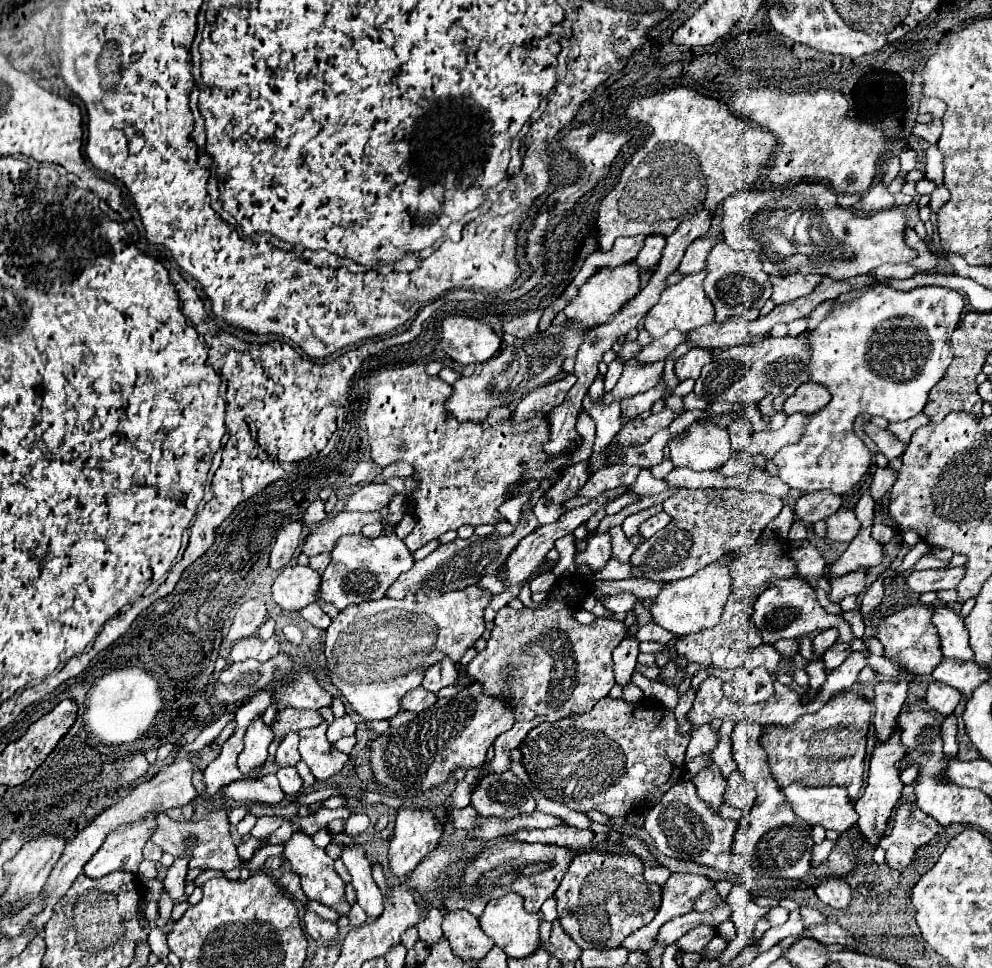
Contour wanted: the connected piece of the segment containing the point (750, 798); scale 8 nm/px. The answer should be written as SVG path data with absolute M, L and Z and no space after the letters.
M738 770L732 772L726 780L728 780L728 790L726 790L724 802L740 808L742 814L746 816L750 812L750 808L754 806L754 800L756 800L754 784L744 774L740 774Z

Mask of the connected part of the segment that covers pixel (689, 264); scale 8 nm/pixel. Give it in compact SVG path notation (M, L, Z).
M700 236L700 238L696 238L688 246L688 250L686 250L686 254L684 254L684 258L682 258L680 266L678 266L678 272L696 274L696 272L704 270L706 256L714 248L714 244L718 244L718 242L720 242L720 238L712 238L712 236Z

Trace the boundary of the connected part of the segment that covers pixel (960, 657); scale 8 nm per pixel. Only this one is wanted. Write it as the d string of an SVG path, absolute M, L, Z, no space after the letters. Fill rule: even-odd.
M936 606L932 622L938 628L946 658L954 658L958 662L968 662L974 658L974 652L968 644L968 630L958 614L946 606Z

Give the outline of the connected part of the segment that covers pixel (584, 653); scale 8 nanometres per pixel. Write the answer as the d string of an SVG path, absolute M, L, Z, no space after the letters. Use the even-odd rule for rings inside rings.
M572 574L560 578L550 590L546 608L512 610L510 606L504 606L498 610L492 638L488 640L486 650L468 664L468 674L482 684L488 694L516 702L516 724L496 738L496 754L478 772L472 788L488 774L506 772L512 762L510 752L522 744L532 728L542 722L558 722L572 714L590 712L614 686L612 650L624 638L624 622L598 618L588 626L578 624L574 612L584 602L586 590L586 582Z

